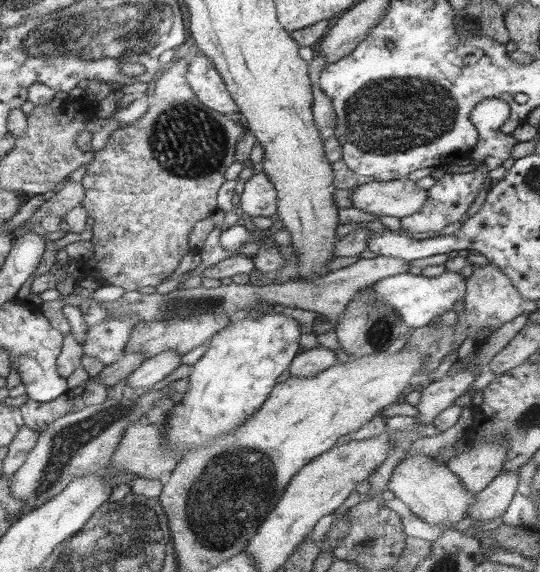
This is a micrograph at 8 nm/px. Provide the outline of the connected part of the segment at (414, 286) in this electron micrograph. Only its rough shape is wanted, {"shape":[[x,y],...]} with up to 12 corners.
{"shape":[[397,274],[373,285],[414,330],[453,310],[468,280]]}

